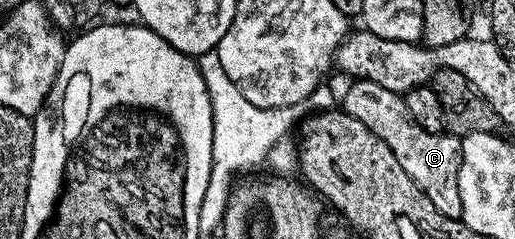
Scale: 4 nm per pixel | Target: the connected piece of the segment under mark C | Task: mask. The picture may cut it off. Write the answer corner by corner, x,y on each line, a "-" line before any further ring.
354,80
346,90
346,99
340,102
341,109
356,116
360,124
372,128
388,148
400,160
400,168
412,176
412,180
425,192
428,200
436,204
436,208
444,216
461,219
460,188
458,187
458,173
462,163
462,138
449,132
433,134
424,132
408,116
405,97
396,92
388,92
388,88
380,88
380,84

